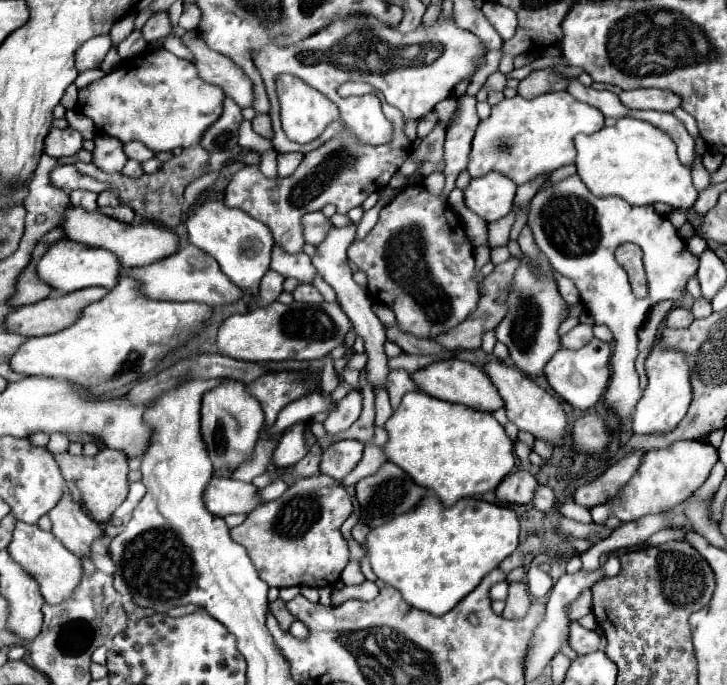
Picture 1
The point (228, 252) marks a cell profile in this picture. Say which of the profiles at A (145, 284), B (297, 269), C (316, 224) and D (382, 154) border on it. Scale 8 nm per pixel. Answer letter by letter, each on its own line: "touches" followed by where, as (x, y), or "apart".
A: touches (218, 265)
B: touches (271, 256)
C: apart
D: touches (252, 217)

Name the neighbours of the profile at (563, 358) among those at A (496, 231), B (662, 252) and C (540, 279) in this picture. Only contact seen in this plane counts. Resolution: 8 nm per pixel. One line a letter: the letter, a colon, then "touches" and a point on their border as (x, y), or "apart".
A: apart
B: touches (610, 371)
C: touches (550, 360)

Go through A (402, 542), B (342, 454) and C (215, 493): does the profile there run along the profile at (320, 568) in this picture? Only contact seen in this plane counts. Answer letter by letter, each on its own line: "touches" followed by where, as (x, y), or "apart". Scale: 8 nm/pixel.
A: apart
B: touches (331, 476)
C: touches (253, 508)

